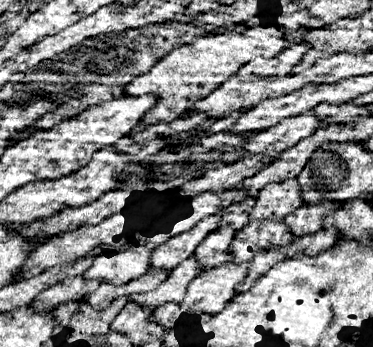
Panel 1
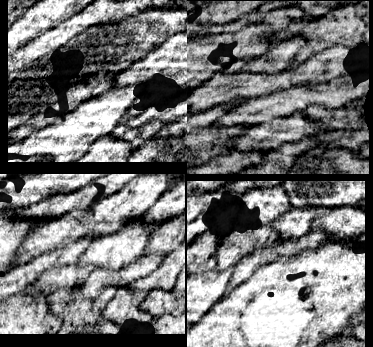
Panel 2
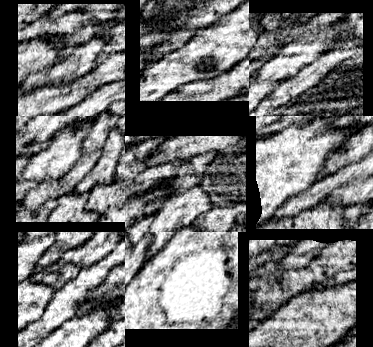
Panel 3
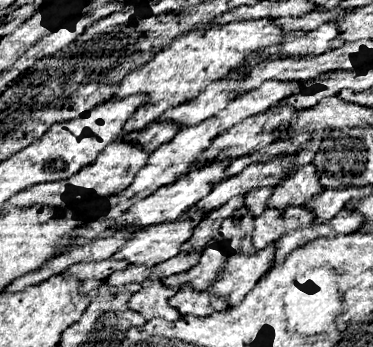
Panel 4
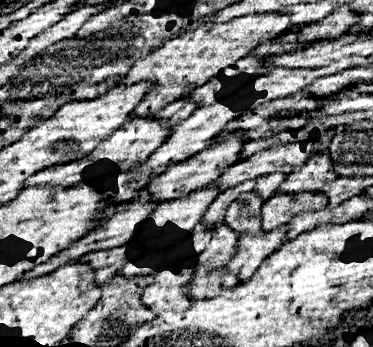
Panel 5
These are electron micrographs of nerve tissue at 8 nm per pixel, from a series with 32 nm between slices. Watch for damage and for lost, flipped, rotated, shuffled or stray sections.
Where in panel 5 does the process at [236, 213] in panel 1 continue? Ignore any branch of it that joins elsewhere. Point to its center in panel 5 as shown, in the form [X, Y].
[266, 187]

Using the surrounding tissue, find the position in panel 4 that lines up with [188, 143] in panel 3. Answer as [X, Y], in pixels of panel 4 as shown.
[309, 119]

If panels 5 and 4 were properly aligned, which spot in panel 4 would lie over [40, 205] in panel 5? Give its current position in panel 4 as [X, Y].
[26, 220]

